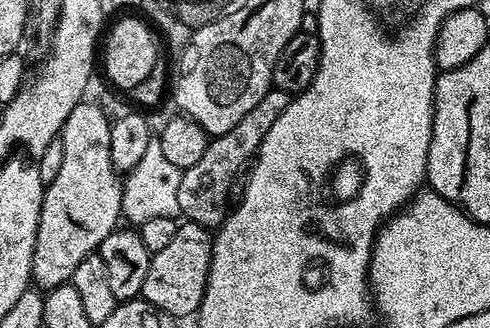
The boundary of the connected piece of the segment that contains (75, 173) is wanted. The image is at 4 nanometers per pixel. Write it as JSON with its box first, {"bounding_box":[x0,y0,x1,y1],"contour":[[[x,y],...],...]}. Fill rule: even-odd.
{"bounding_box":[32,102,123,290],"contour":[[[83,102],[68,114],[60,138],[64,142],[64,158],[60,162],[60,171],[50,184],[45,185],[40,206],[40,222],[36,230],[36,250],[32,254],[32,280],[39,289],[49,290],[69,284],[76,271],[76,266],[88,258],[88,254],[97,252],[98,247],[119,227],[123,219],[121,194],[123,181],[112,162],[111,117],[98,104]]]}

